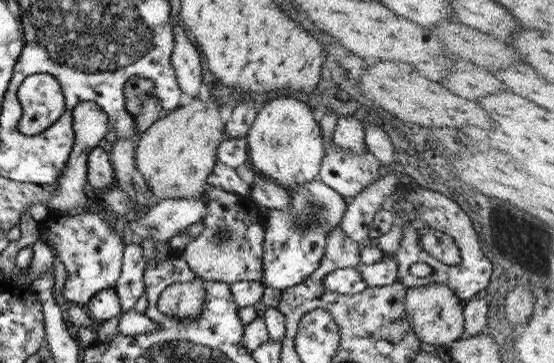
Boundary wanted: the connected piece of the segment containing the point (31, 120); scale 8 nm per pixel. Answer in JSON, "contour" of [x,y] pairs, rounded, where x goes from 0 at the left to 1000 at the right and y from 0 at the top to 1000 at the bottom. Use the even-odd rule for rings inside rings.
{"contour":[[[88,204],[42,215],[29,251],[40,300],[29,358],[42,377],[69,377],[103,333],[116,303],[116,267],[103,220]]]}

